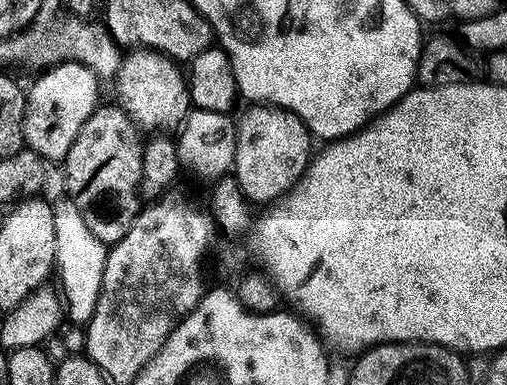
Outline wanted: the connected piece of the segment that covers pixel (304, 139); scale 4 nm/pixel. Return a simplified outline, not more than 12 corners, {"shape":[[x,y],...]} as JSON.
{"shape":[[292,111],[237,119],[233,174],[252,204],[286,195],[313,158]]}

